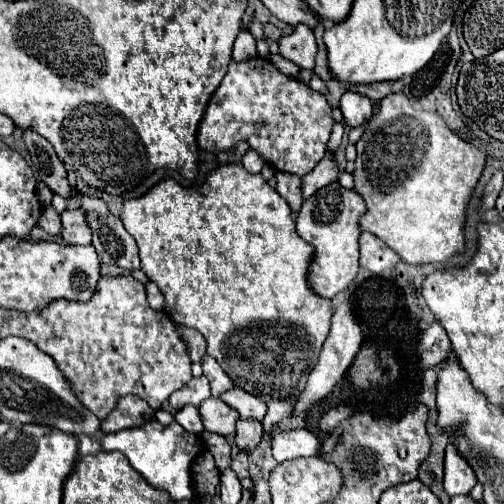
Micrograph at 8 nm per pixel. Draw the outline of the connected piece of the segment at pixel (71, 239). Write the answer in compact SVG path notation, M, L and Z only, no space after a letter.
M65 210L61 214L61 238L67 244L91 244L91 230L85 222L83 210Z

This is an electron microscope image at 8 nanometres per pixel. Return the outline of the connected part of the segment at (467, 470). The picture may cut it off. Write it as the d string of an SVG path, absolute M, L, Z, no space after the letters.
M451 442L445 452L445 476L443 476L445 492L449 496L469 494L475 484L477 484L477 478L471 466L465 462L465 458L457 452L455 444Z

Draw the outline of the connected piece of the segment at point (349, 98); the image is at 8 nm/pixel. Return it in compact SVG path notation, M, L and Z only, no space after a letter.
M345 92L339 102L339 110L343 114L343 122L349 128L355 128L355 126L365 124L371 118L373 104L367 96L361 96L357 92Z

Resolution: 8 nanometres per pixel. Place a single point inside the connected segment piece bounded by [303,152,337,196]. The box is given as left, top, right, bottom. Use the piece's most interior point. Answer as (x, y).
(325, 172)

